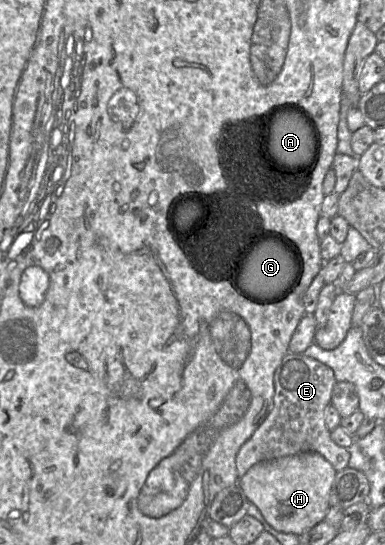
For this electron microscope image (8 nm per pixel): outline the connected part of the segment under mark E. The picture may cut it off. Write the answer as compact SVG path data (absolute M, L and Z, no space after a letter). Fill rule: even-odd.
M288 352L274 372L273 406L267 417L236 455L236 470L240 479L254 464L302 452L322 455L336 471L348 467L350 453L337 445L325 424L325 408L331 404L336 383L333 370L304 354Z

